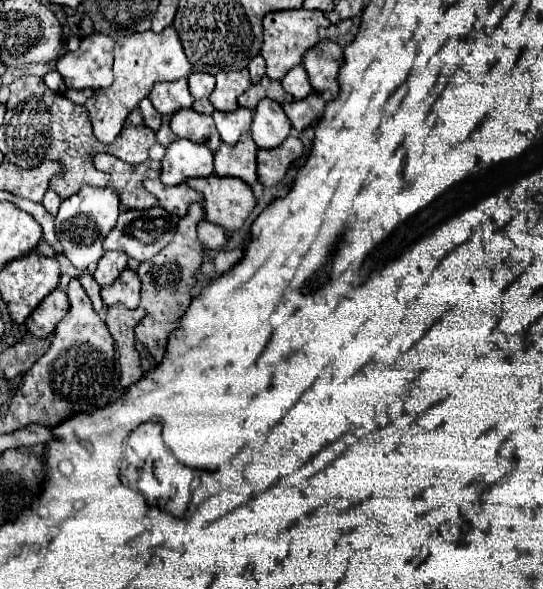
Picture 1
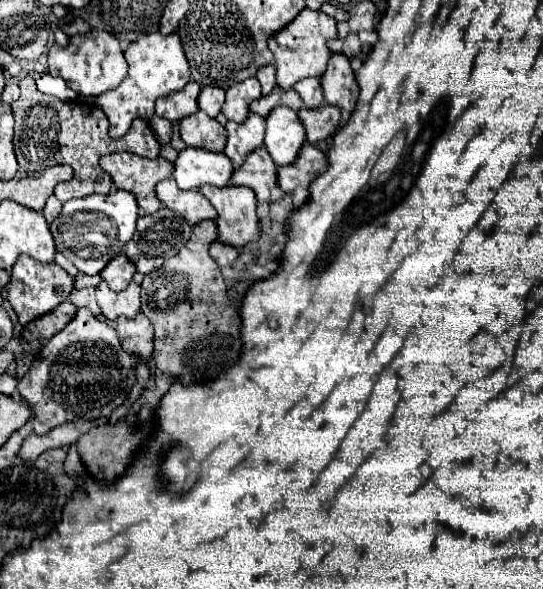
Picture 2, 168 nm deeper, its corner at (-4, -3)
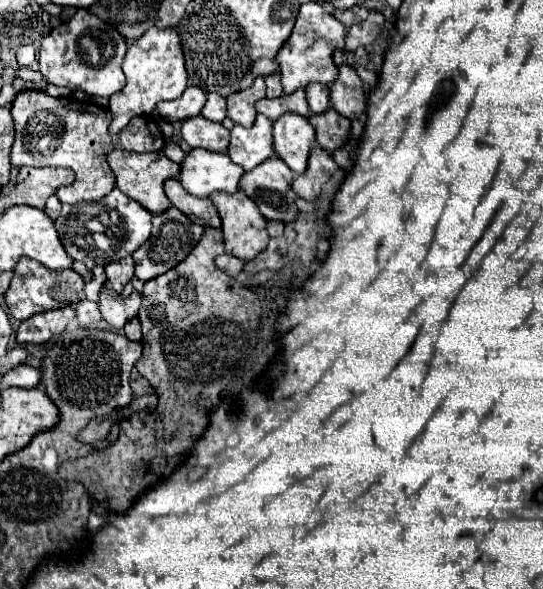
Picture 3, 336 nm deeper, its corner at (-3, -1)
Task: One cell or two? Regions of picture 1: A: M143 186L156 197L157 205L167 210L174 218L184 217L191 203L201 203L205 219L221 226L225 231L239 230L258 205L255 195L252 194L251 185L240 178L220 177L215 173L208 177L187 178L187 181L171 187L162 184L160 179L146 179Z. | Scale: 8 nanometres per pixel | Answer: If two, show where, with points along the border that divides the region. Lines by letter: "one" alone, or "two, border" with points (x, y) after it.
A: two, border (185, 183), (201, 195), (201, 202)

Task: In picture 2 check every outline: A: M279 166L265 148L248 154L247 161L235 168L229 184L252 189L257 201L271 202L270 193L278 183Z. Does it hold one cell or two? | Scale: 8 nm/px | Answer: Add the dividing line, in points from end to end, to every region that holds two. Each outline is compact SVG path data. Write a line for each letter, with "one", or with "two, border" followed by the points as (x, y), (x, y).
A: one

